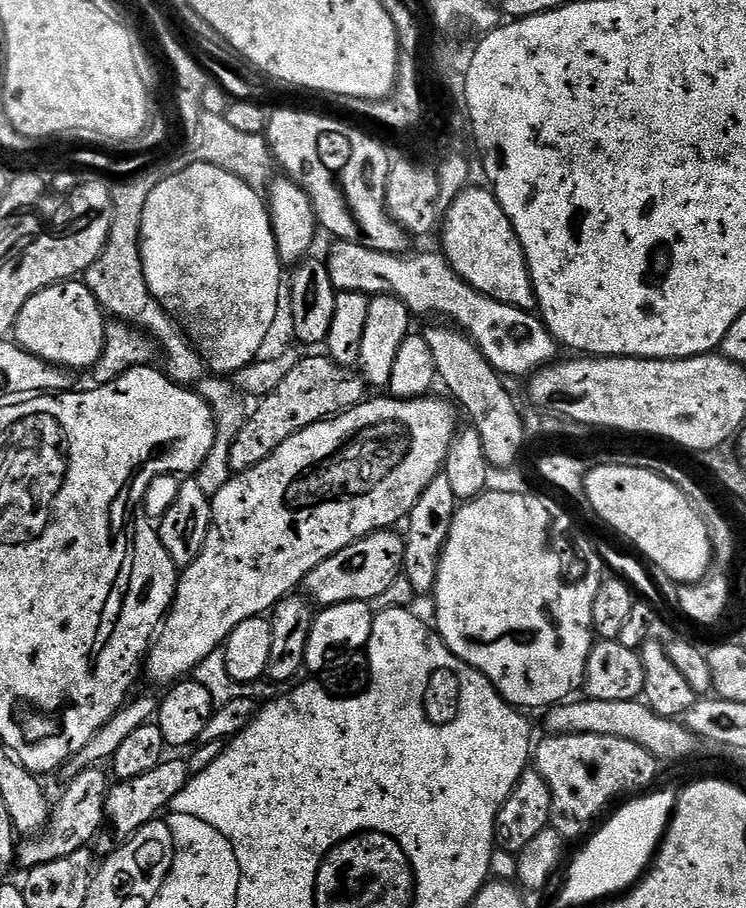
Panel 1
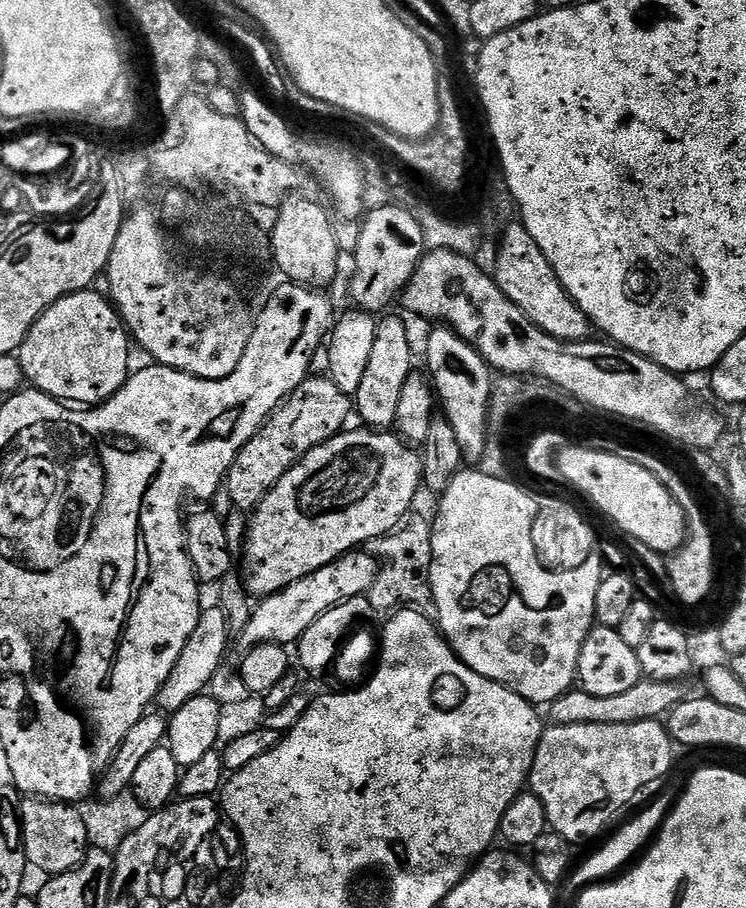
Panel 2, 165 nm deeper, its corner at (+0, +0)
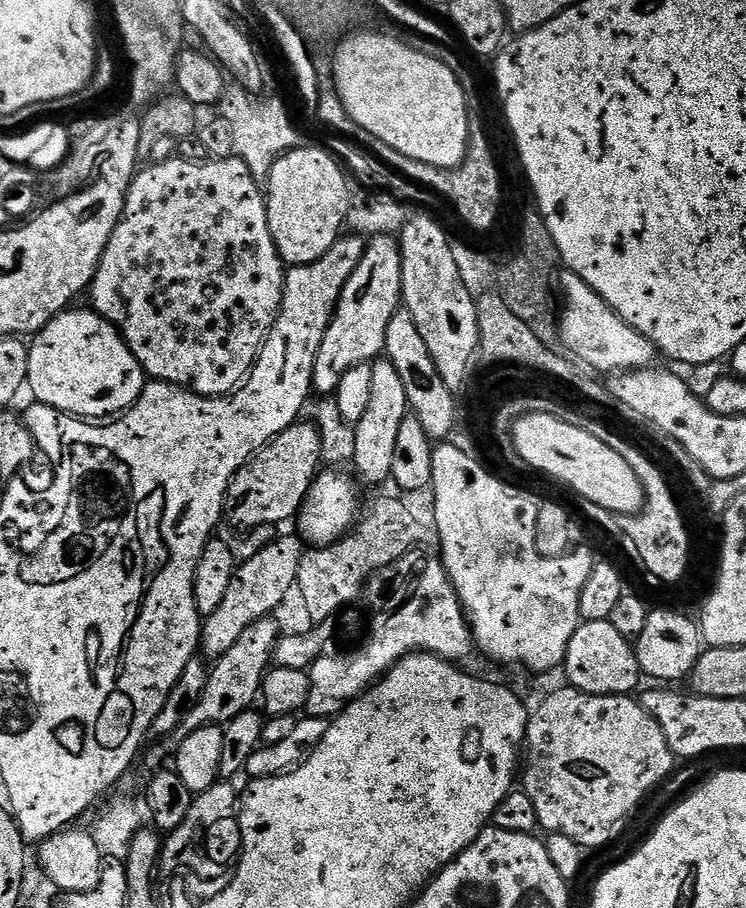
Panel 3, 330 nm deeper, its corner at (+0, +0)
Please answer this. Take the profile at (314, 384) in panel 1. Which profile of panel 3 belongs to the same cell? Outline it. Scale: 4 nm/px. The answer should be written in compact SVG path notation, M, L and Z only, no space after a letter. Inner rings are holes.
M297 422L292 424L282 434L278 434L265 448L260 449L252 459L248 460L237 470L228 487L228 497L224 500L225 521L229 520L236 528L264 528L267 524L280 524L299 513L304 498L313 480L322 468L320 429L315 423Z

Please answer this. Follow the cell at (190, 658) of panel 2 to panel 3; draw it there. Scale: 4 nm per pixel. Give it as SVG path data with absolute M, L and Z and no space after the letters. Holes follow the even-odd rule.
M299 535L280 536L273 544L260 548L248 561L241 563L232 575L230 588L222 598L222 604L214 610L214 614L206 617L202 624L200 648L209 661L220 659L238 638L242 638L242 630L254 622L271 617L276 607L286 597L286 590L296 586L296 575L300 560L304 557L306 548Z

